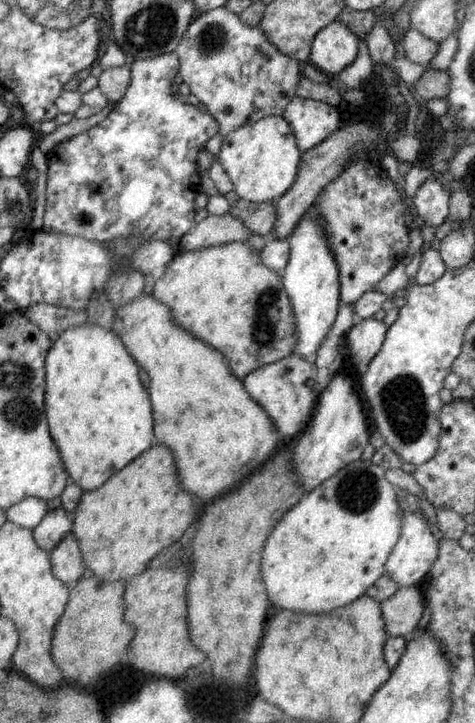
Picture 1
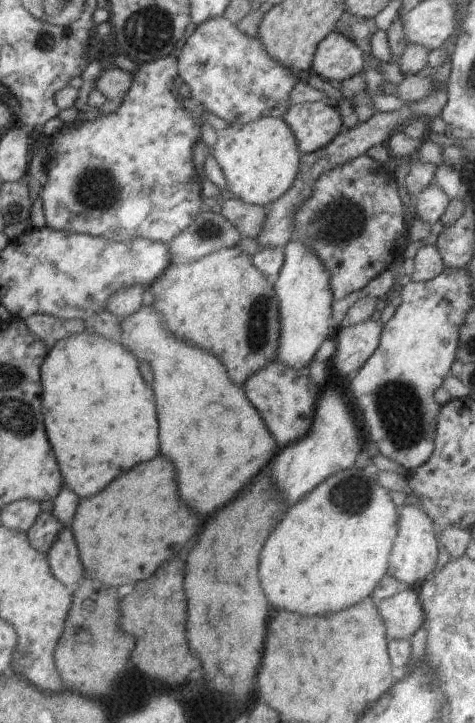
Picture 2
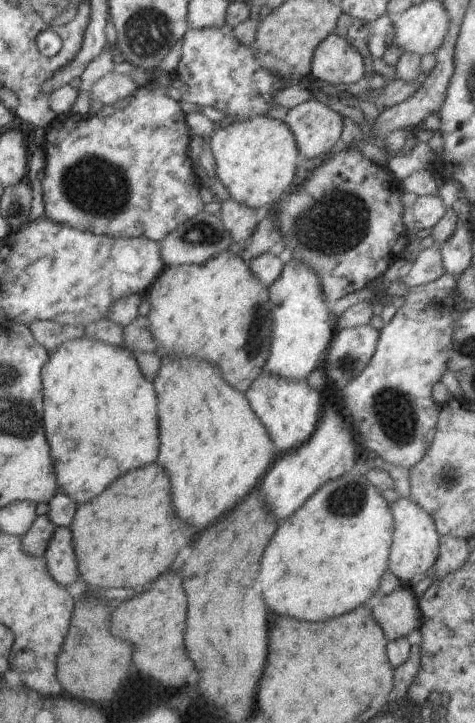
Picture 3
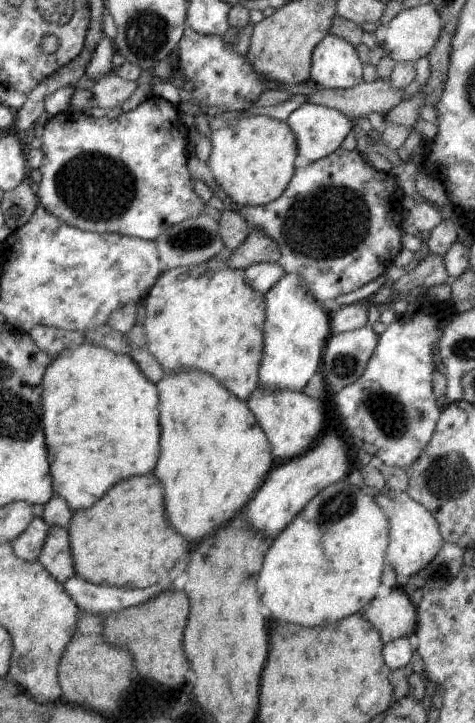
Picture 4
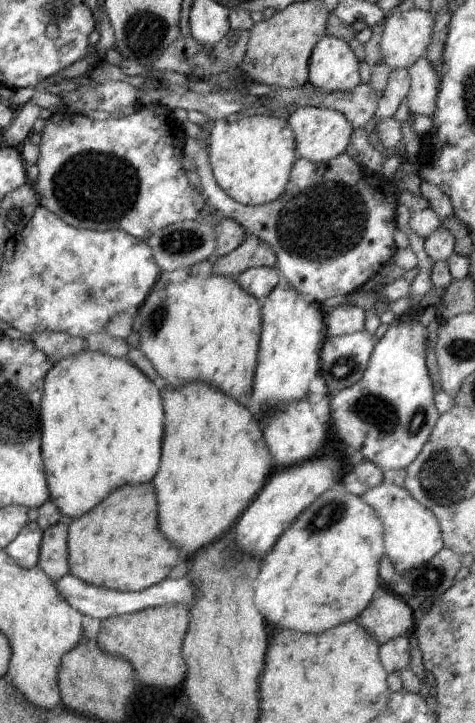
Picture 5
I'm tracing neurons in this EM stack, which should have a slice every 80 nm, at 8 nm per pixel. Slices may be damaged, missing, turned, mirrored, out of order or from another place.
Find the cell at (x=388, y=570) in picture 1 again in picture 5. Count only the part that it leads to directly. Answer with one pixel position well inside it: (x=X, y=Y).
(x=411, y=537)

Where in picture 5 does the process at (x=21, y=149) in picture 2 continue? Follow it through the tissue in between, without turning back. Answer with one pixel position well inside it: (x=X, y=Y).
(x=6, y=170)

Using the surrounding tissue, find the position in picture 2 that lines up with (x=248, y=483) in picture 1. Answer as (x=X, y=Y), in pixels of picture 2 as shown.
(x=247, y=482)

